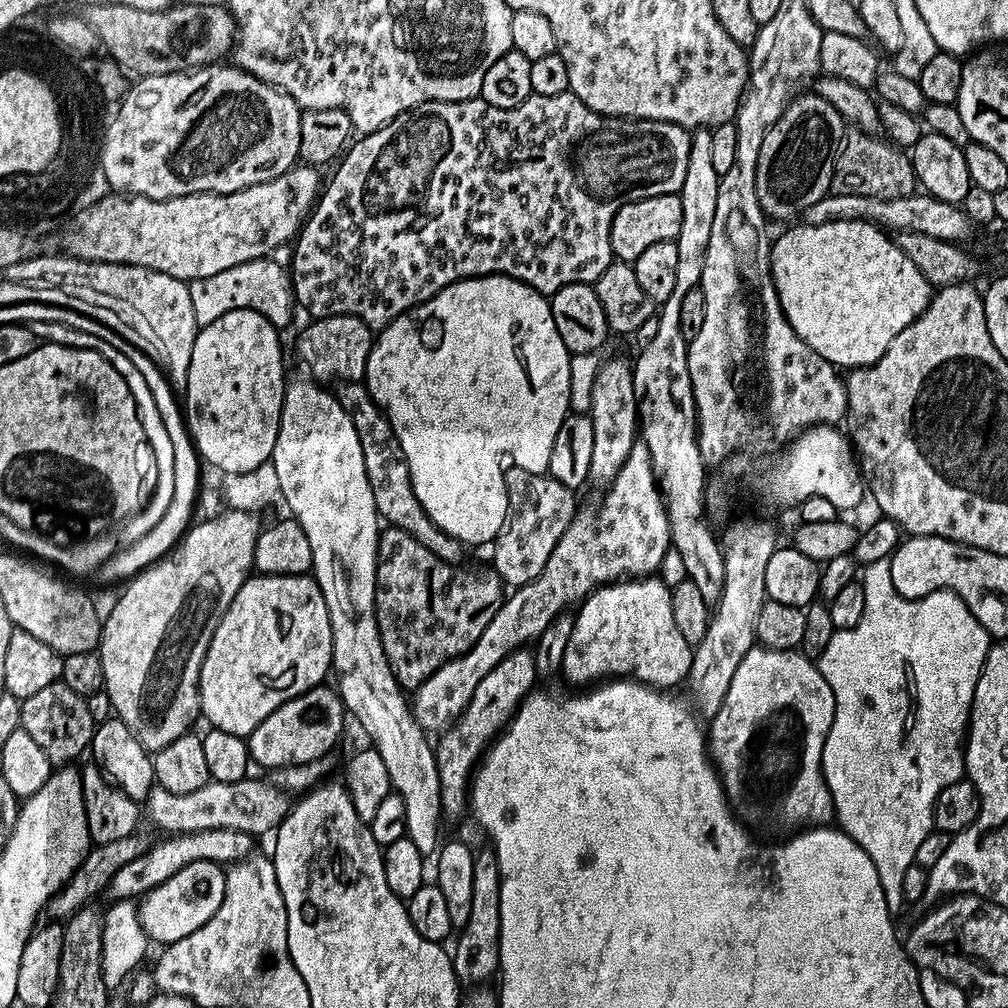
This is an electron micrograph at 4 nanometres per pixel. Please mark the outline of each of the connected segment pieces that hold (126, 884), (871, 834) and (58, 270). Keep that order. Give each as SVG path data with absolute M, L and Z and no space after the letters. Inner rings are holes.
M198 830L197 832L182 832L179 834L168 834L151 845L148 851L138 854L134 862L126 862L118 874L108 883L106 896L109 901L118 900L135 901L142 898L166 880L171 875L182 870L182 866L188 866L190 862L214 862L221 866L237 864L247 856L253 855L254 838L250 834L242 834L242 830Z
M890 559L863 565L862 583L866 590L866 611L862 614L861 621L856 628L842 628L836 631L834 638L830 638L826 650L822 650L818 658L822 678L826 678L830 690L834 690L834 722L822 746L822 774L830 790L835 823L840 831L854 838L854 842L858 842L858 846L862 846L862 850L870 854L870 862L874 862L874 870L878 870L878 879L882 882L888 908L896 914L899 913L899 908L905 907L906 904L902 892L902 878L905 877L906 870L910 870L910 866L916 863L918 846L922 846L923 840L934 831L934 806L938 794L942 794L946 786L965 779L964 742L968 730L968 717L972 714L974 690L982 666L986 662L990 637L987 630L978 622L978 618L970 614L966 602L958 598L958 594L945 590L932 592L920 600L902 598L898 590L894 590L894 582L890 582Z
M45 254L35 255L18 262L14 266L2 269L3 279L18 282L22 286L35 288L57 288L62 294L70 294L86 302L88 308L94 308L101 313L109 312L121 320L124 328L134 330L136 340L145 340L151 355L164 371L169 385L176 394L187 393L188 375L190 374L190 357L194 354L194 342L202 325L194 318L194 305L190 302L190 290L185 281L170 278L170 274L162 274L158 270L150 270L142 266L115 264L114 262L94 262L83 260L77 256Z

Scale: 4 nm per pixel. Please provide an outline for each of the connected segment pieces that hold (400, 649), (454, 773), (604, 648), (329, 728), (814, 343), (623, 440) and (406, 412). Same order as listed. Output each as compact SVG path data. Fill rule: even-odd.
M391 526L385 527L380 533L376 586L379 589L376 594L376 621L384 640L384 653L392 673L405 690L419 688L422 682L426 682L426 678L430 678L430 674L434 674L434 670L438 670L438 666L466 654L466 650L470 650L470 646L482 638L482 630L490 626L490 618L498 614L506 599L506 585L491 567L472 568L467 572L464 566L438 558L409 532Z
M527 647L517 648L478 686L474 686L474 694L464 708L464 713L454 723L449 724L435 745L436 765L440 779L440 806L445 817L465 815L470 804L470 781L492 741L507 728L512 716L528 693L537 687L536 657Z
M629 578L621 580L615 584L605 584L597 587L596 591L590 593L588 597L579 605L575 613L574 634L570 634L570 642L566 646L564 655L564 667L562 676L565 676L572 684L576 686L592 686L597 682L607 681L609 678L627 678L629 680L638 680L641 684L648 684L652 688L661 690L675 689L675 684L683 685L688 679L688 671L692 665L693 645L686 642L682 630L678 630L678 622L674 618L674 606L672 605L672 589L659 578Z
M332 686L311 688L298 698L290 698L266 722L262 722L246 737L248 755L253 765L261 764L267 770L298 766L331 753L344 732L346 709L339 692Z
M867 220L793 223L772 240L772 281L794 334L840 370L866 368L926 310L934 286L884 228Z
M612 356L601 363L594 378L593 396L590 398L590 415L594 426L594 458L590 462L589 481L600 490L607 489L614 482L618 470L630 458L630 450L638 442L638 401L633 361L624 356Z
M475 276L469 280L459 280L450 286L446 286L438 294L434 294L426 302L422 302L417 308L412 309L404 315L394 318L386 327L379 329L378 335L373 339L370 358L366 358L366 370L364 371L363 383L368 387L368 393L372 395L372 401L381 408L386 414L386 418L392 424L394 434L406 454L406 462L410 466L410 478L414 486L414 494L418 502L422 502L422 510L426 510L428 517L437 524L446 534L450 534L454 539L459 540L465 546L471 544L488 544L491 545L496 537L504 529L504 523L508 517L508 491L504 481L505 467L511 465L514 468L530 470L530 474L545 474L550 466L550 454L554 450L554 438L558 438L558 430L562 430L562 422L570 415L571 406L571 384L570 384L570 362L572 353L566 350L566 342L562 342L562 337L558 335L558 330L554 326L554 314L549 297L543 292L536 292L528 284L523 284L520 280L515 280L509 276Z

